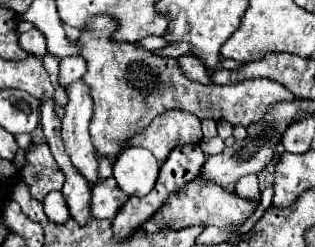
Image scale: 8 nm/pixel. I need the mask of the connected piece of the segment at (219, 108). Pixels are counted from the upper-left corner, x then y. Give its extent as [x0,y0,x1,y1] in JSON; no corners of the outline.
[79,16,299,160]

